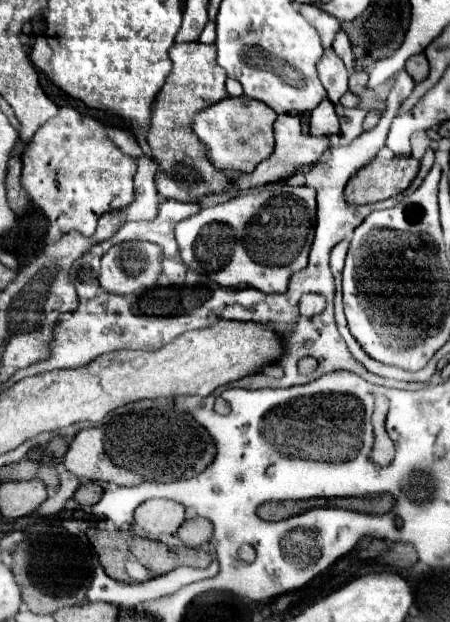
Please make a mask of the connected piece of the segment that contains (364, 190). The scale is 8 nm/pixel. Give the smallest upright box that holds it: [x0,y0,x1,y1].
[344,156,420,204]

